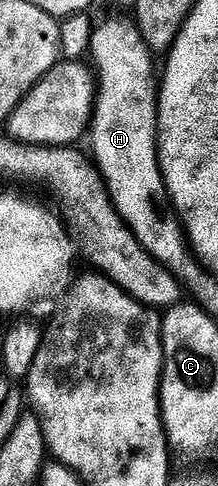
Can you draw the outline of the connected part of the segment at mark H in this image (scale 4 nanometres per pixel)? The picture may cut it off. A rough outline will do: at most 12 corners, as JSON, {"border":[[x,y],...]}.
{"border":[[138,25],[91,31],[90,153],[117,212],[173,209],[156,59]]}

